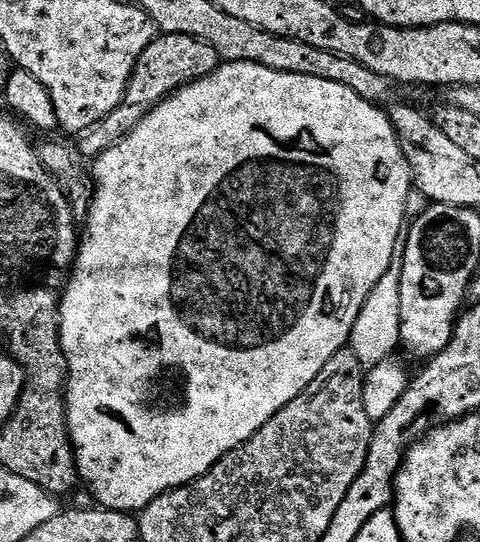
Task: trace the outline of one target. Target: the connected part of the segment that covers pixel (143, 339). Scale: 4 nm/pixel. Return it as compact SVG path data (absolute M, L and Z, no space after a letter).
M223 62L219 69L210 72L205 78L186 84L184 88L178 88L172 96L162 100L156 108L151 109L149 115L135 127L133 131L117 146L105 150L100 156L94 157L93 179L95 182L95 197L91 199L91 209L87 212L85 223L87 233L82 233L81 243L75 253L75 262L69 273L67 287L63 289L63 299L59 302L59 337L63 353L67 359L67 390L65 399L67 402L67 429L71 435L71 444L75 448L75 465L79 471L79 480L91 491L91 496L96 505L107 509L108 512L125 512L138 514L149 507L157 497L175 488L185 486L197 478L201 478L219 461L225 453L240 448L241 445L253 438L277 410L281 410L297 394L325 370L325 362L333 358L342 348L348 347L351 339L351 331L370 291L377 286L377 282L385 277L397 255L397 249L401 244L401 237L405 232L405 221L408 219L407 199L413 191L413 177L411 167L405 158L403 144L395 133L395 127L390 115L380 105L365 102L361 94L353 94L346 86L337 82L325 82L325 78L305 78L305 74L285 74L277 70L269 70L269 66L257 66L253 62Z

